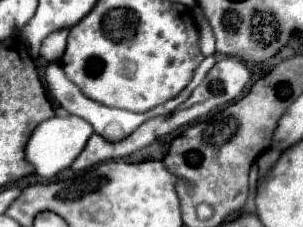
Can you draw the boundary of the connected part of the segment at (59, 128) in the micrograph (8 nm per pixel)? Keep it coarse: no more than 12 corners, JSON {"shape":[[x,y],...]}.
{"shape":[[55,116],[35,128],[25,150],[51,180],[81,154],[93,126]]}

